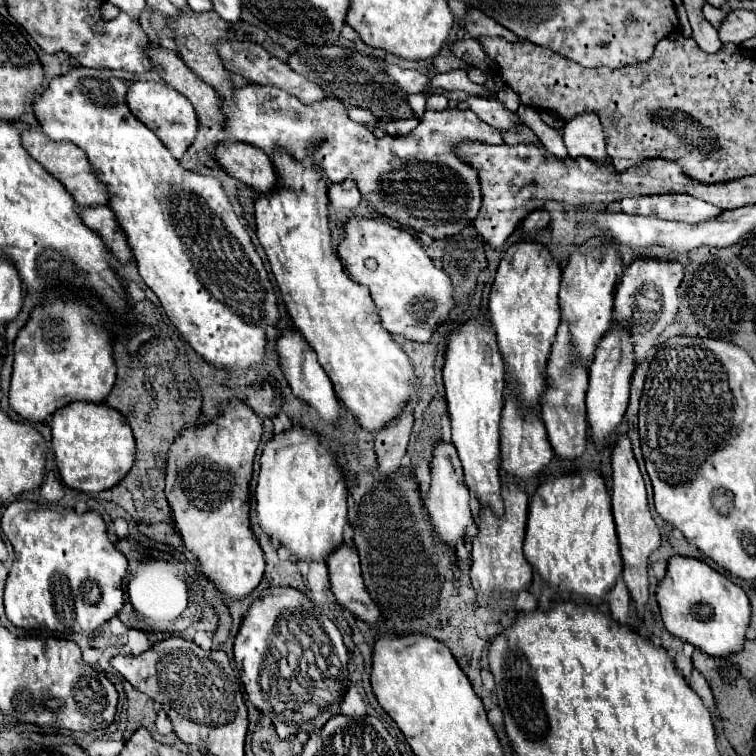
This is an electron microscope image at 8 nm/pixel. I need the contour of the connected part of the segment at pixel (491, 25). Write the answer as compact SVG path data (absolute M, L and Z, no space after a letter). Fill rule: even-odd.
M469 11L465 15L465 29L473 39L481 39L481 37L503 37L507 41L517 41L517 37L503 29L499 23L495 23L493 19L489 19L487 15L483 15L481 11Z

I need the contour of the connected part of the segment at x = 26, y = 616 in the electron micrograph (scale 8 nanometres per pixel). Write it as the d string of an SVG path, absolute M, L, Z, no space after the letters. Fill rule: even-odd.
M13 501L1 517L1 529L15 549L15 561L11 565L5 585L5 613L15 627L27 631L47 629L51 633L57 633L59 637L69 637L71 633L89 635L121 611L127 559L107 539L105 521L99 513L59 513L31 501Z

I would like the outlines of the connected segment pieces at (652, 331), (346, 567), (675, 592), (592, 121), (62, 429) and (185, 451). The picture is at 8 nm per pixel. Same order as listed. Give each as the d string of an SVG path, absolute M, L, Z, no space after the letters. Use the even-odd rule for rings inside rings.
M635 259L623 273L613 305L613 323L627 325L627 331L633 341L635 365L645 359L651 359L657 351L659 335L677 319L679 297L677 287L683 279L683 267L679 263L661 263L657 259Z
M341 545L335 551L335 555L327 559L327 567L329 567L331 591L337 603L351 615L365 621L367 625L377 625L381 613L363 585L357 551L353 547Z
M681 555L671 557L667 575L657 585L657 603L667 631L701 649L705 655L723 657L743 649L751 619L749 599L739 585L711 569L707 563Z
M585 111L577 117L573 117L565 127L561 129L563 143L573 159L587 157L593 163L599 165L611 165L611 159L607 155L607 137L603 131L603 125L599 117L591 111Z
M71 403L59 409L51 423L51 443L55 453L55 465L61 481L83 493L99 493L111 489L123 481L133 467L135 439L125 417L107 407L93 403Z
M233 401L223 409L223 413L213 423L187 425L187 429L181 431L181 435L173 441L169 449L165 495L173 511L175 527L181 533L187 551L195 555L199 571L207 577L209 583L213 583L217 595L223 595L225 599L233 601L251 595L261 583L265 569L263 551L249 527L249 481L253 475L253 461L257 455L257 447L261 443L261 435L263 435L261 419L249 407L245 407L245 403ZM171 469L177 469L177 481L173 483L173 489L171 489Z

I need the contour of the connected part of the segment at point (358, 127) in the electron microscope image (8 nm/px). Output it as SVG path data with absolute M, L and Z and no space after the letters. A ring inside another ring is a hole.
M247 85L243 89L235 89L235 103L223 103L223 113L227 117L227 133L237 141L255 145L263 149L267 155L275 151L283 151L297 161L303 161L307 153L313 157L313 167L321 171L329 183L341 183L345 179L353 179L359 187L363 203L367 209L381 213L389 221L393 221L401 229L413 229L427 233L431 239L445 239L459 235L477 215L481 207L481 183L475 167L455 155L455 149L463 141L479 141L479 143L503 143L501 133L491 125L483 123L469 109L445 109L431 111L427 109L421 123L409 135L385 135L377 139L365 125L355 123L347 117L345 105L339 99L323 99L311 105L301 103L291 93L281 91L269 85ZM323 133L321 141L315 141L315 135Z

